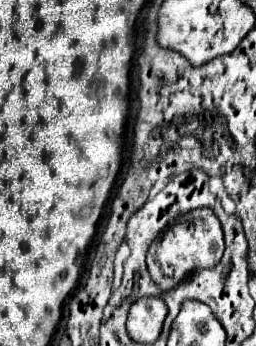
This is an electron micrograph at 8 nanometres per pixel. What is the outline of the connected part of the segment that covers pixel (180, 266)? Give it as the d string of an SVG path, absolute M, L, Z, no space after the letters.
M200 207L182 215L176 223L164 229L164 233L150 245L146 263L148 263L148 271L154 283L162 291L168 291L176 287L188 273L216 267L216 263L220 263L222 259L222 253L224 253L222 225L208 207Z

